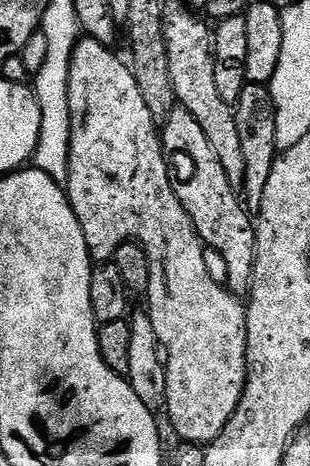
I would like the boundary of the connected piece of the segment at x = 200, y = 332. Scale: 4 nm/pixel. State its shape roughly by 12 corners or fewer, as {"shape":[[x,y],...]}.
{"shape":[[71,56],[69,203],[93,260],[151,260],[163,407],[208,444],[243,396],[246,303],[213,279],[158,123]]}

